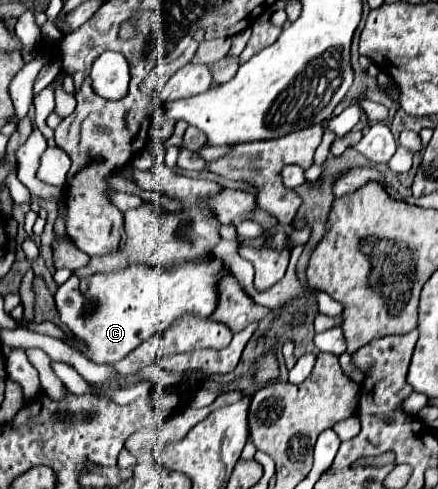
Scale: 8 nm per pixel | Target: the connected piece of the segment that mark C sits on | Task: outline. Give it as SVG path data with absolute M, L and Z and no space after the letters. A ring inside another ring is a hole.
M198 262L198 264L182 264L176 266L174 270L164 270L164 268L146 268L142 264L136 264L132 268L118 270L114 274L94 274L90 278L90 286L86 292L80 292L80 278L72 274L68 282L64 282L54 300L58 304L60 320L70 328L74 338L82 344L80 352L92 360L94 364L114 364L128 356L134 348L138 348L144 340L154 336L156 332L168 330L180 316L184 314L194 314L200 318L208 318L214 308L216 308L216 278L220 276L222 262Z

